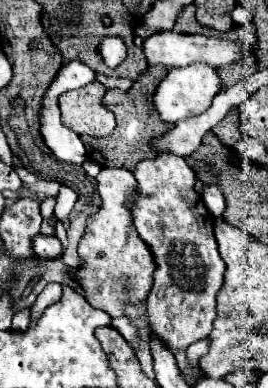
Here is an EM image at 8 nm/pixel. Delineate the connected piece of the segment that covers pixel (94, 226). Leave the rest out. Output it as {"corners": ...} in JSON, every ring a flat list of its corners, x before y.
{"corners":[[102,168,96,176,98,194,102,198,102,206,98,214,90,216,86,224,86,232,78,244,78,254,84,268,76,268,80,278,80,286,84,288,88,302,100,310,106,310,112,318,122,316,122,306,128,302,142,302,152,290,152,254,146,244,132,230,132,216,128,216,128,208,124,208,124,200,132,196,136,190,136,180,132,180,130,170,120,168]]}

